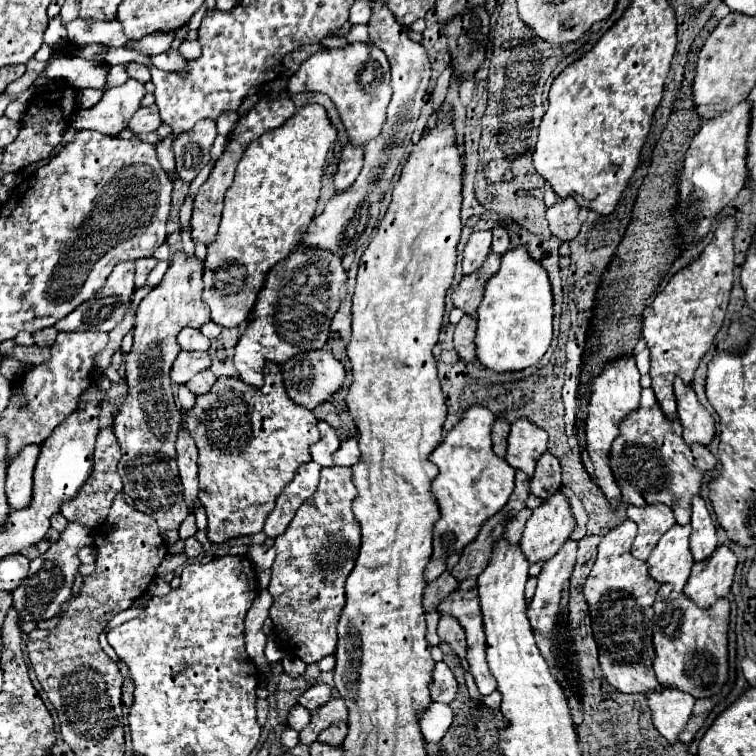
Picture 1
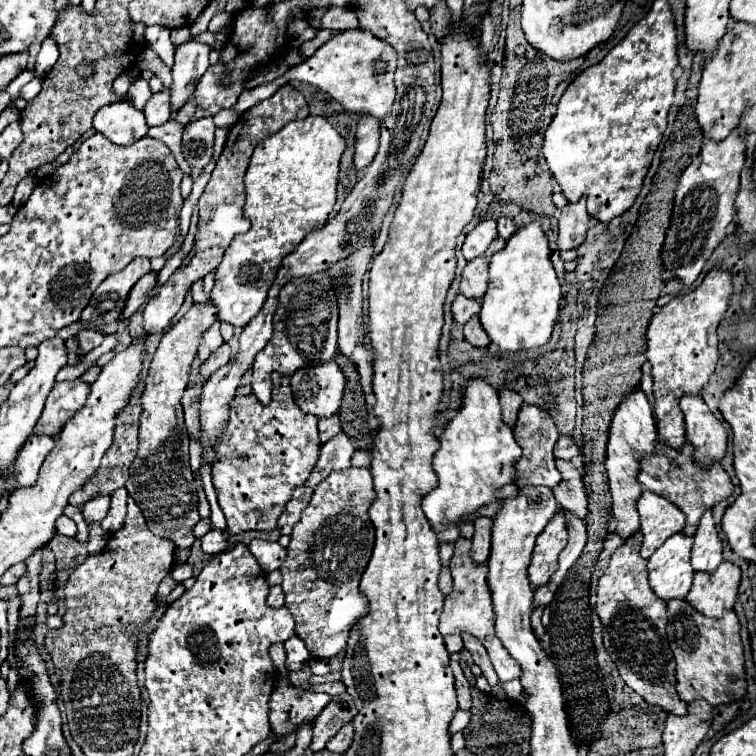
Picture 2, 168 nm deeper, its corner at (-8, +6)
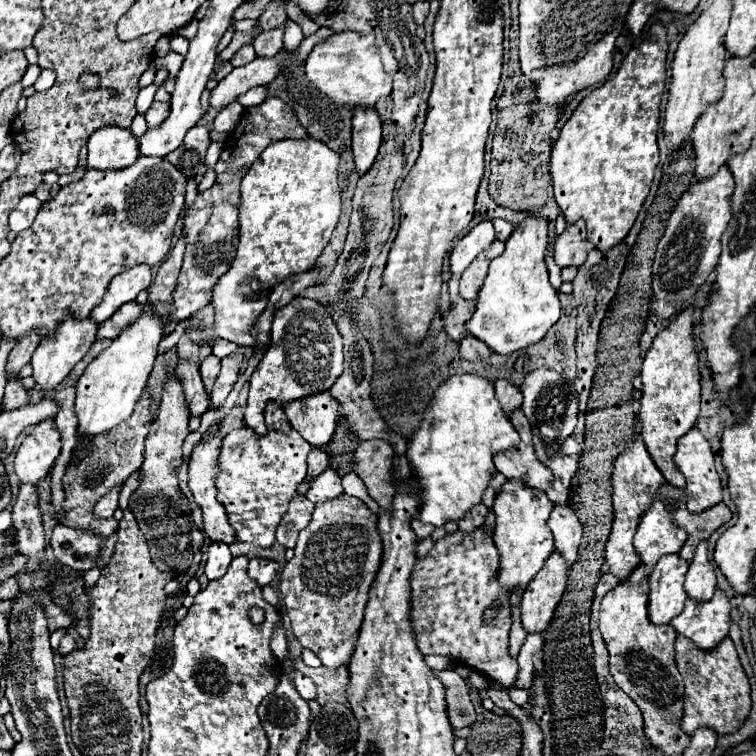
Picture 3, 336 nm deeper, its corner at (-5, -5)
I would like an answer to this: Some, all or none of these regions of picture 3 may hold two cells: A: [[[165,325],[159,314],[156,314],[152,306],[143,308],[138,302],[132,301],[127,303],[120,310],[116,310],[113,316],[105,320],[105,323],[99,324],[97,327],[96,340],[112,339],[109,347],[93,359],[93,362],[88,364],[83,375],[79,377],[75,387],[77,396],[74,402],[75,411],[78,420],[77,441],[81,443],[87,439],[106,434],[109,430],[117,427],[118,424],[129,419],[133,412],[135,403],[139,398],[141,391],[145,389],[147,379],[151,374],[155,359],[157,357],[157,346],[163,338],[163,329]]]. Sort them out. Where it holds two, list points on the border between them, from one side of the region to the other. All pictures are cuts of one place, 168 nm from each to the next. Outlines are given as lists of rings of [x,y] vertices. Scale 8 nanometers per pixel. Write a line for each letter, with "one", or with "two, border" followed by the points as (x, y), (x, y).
A: two, border (143, 308), (137, 317), (112, 339)

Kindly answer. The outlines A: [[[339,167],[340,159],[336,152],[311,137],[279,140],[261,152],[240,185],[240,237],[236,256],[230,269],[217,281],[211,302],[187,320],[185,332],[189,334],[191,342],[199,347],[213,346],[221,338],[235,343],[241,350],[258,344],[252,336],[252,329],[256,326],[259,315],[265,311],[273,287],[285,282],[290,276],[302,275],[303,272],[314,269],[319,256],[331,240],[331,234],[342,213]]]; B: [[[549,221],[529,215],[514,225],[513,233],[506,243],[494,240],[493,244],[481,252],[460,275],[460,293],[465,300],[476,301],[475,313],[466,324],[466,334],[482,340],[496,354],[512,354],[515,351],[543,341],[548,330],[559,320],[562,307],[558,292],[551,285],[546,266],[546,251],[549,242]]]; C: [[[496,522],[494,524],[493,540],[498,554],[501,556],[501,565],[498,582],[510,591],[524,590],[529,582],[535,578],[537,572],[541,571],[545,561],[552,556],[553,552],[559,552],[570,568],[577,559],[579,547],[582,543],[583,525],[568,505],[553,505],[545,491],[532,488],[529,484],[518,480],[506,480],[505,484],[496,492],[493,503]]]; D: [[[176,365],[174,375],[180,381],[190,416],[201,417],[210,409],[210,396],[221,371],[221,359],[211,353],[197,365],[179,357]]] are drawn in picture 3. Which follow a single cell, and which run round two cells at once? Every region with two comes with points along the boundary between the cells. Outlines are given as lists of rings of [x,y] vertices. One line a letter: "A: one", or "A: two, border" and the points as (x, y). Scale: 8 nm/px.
A: two, border (210, 302), (215, 312), (213, 329), (218, 337)
B: two, border (505, 243), (504, 250), (487, 266), (487, 271), (478, 290), (476, 300)
C: two, border (554, 505), (548, 515), (546, 525), (553, 536), (553, 547), (555, 550)
D: two, border (200, 365), (200, 378), (209, 396)

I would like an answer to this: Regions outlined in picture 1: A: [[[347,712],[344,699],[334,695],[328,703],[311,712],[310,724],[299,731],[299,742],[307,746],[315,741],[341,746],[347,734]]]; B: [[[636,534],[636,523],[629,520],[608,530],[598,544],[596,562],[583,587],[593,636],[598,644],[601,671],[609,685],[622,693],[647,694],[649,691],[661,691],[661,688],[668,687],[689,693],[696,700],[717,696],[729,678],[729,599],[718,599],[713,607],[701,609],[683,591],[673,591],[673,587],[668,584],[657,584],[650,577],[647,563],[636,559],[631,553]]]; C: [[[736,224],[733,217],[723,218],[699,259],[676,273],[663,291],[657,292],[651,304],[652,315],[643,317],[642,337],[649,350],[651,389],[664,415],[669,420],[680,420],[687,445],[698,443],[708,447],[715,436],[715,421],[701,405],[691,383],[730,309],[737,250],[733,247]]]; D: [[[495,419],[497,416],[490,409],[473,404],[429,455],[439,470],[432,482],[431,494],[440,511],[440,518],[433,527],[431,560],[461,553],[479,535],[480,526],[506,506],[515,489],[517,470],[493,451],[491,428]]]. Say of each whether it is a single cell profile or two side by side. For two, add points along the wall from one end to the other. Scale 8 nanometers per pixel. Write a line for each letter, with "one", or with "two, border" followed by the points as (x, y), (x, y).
A: two, border (346, 722), (334, 722), (317, 737), (317, 740)
B: two, border (660, 586), (652, 605), (652, 668), (661, 687)
C: two, border (690, 385), (678, 377), (672, 383), (678, 418)
D: one

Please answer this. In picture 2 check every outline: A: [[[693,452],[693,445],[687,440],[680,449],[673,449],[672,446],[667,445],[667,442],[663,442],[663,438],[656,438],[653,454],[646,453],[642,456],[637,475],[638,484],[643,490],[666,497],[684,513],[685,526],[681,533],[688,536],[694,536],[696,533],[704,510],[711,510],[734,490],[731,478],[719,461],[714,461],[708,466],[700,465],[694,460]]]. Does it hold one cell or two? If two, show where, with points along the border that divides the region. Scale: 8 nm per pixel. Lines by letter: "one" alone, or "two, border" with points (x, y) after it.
A: one

